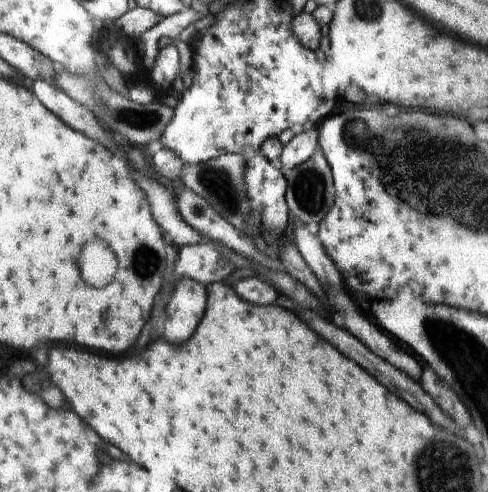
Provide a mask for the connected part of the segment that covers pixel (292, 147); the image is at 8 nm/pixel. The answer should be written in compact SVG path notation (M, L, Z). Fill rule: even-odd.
M306 123L303 131L283 146L279 159L284 168L294 168L309 159L318 148L317 124Z

